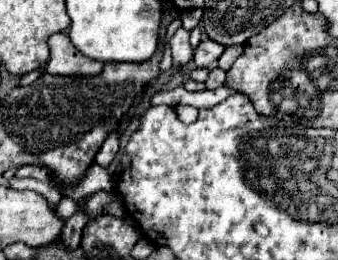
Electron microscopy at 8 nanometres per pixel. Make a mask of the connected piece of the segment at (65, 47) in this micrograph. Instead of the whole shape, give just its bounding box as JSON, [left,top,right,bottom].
[46,33,104,77]

